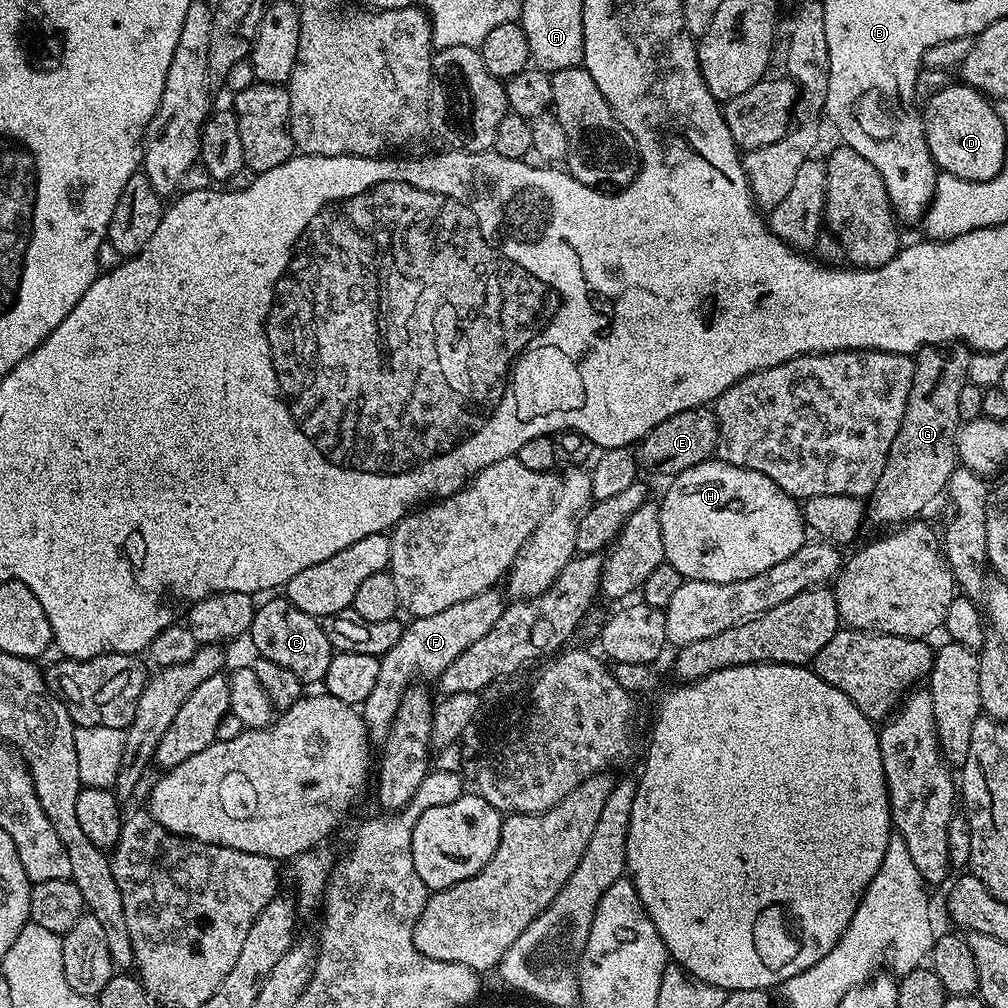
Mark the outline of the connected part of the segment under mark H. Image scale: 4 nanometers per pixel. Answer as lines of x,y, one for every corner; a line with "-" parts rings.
715,458
702,462
685,472
679,472
671,477
668,489
664,497
658,500
660,506
660,521
662,522
662,546
664,547
664,559
678,574
682,574
685,580
701,580
702,582
738,582
742,578
754,578
754,574
762,574
762,570
770,570
770,566
778,566
778,562
786,562
790,554
794,554
806,542
806,525
801,505
790,494
786,494
774,481
758,474
758,470
746,470
738,466
730,466
726,462

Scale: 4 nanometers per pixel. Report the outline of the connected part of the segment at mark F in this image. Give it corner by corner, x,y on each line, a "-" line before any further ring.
488,588
482,594
474,594
474,598
466,598
466,602
457,602
455,606
441,610
438,614
415,617
404,627
404,632
382,657
379,657
379,670
374,687
361,705
360,713
367,728
369,741
376,746
384,743
391,728
403,694
420,674
438,678
482,634
490,634
490,626
502,618
506,607
503,595
499,596
496,588

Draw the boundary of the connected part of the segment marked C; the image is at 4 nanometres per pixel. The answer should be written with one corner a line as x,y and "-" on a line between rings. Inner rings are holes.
286,598
268,600
257,607
250,637
256,647
255,655
262,660
278,662
278,666
286,666
306,686
319,685
323,681
326,670
330,670
330,662
334,649
330,638
326,638
323,623
317,617
306,614
306,610
298,610

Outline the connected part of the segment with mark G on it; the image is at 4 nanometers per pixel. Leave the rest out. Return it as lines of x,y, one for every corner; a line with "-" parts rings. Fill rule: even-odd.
957,342
951,346
921,348
914,356
914,374
906,402
902,426
890,446
882,478
866,500
866,516
876,524
900,526
912,522
936,495
943,493
950,474
958,467
956,434
962,423
958,414
958,397
962,386
969,383
968,367
972,360
969,349

